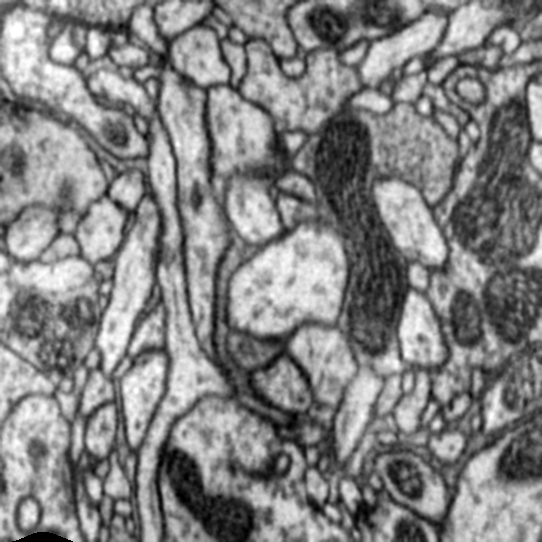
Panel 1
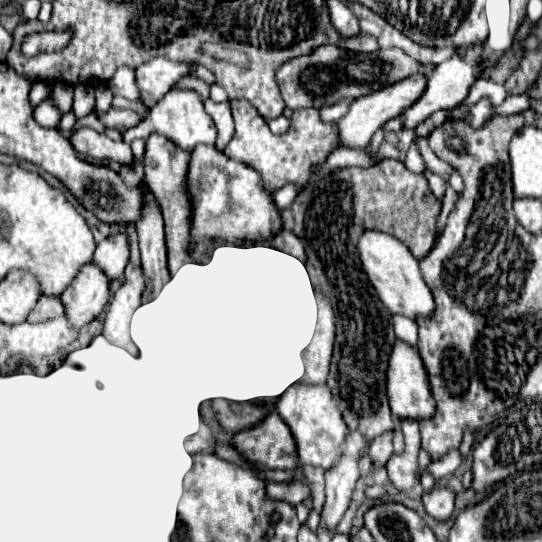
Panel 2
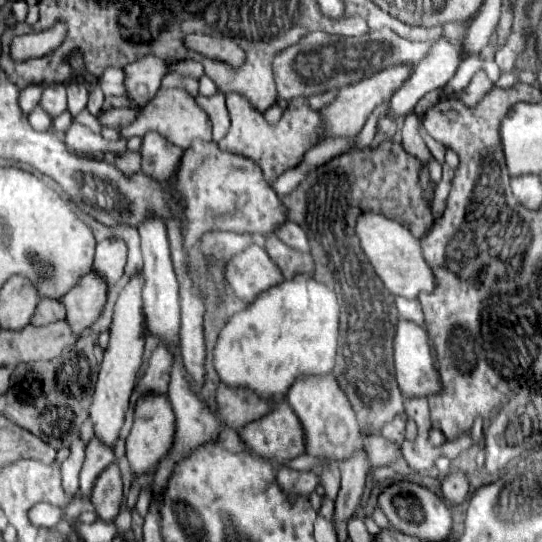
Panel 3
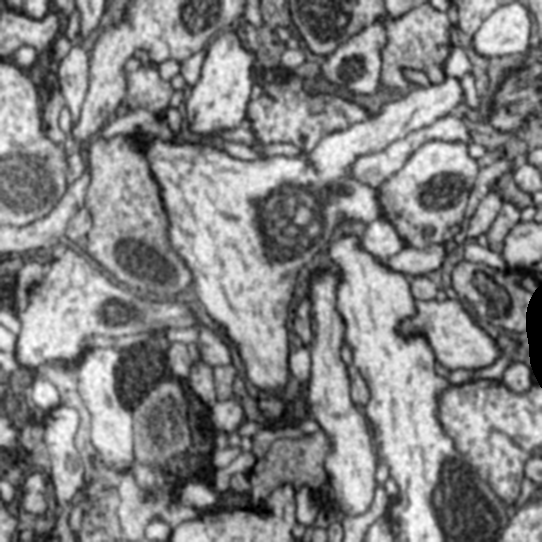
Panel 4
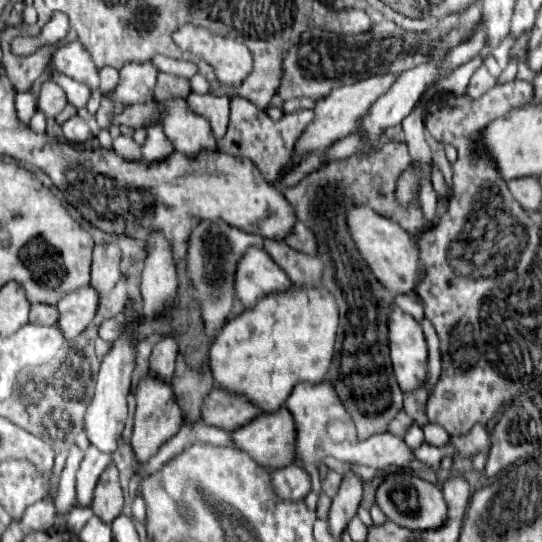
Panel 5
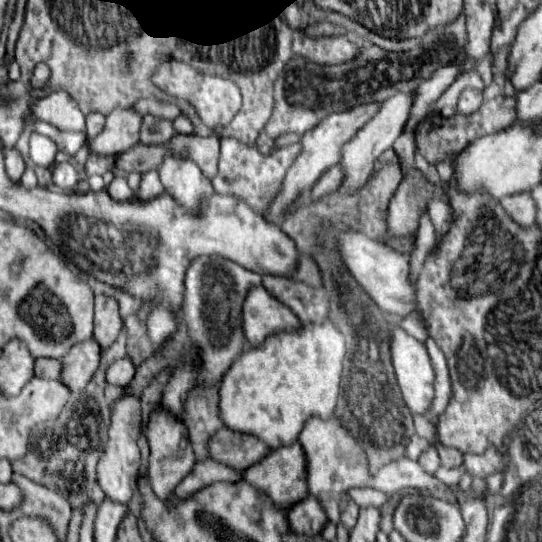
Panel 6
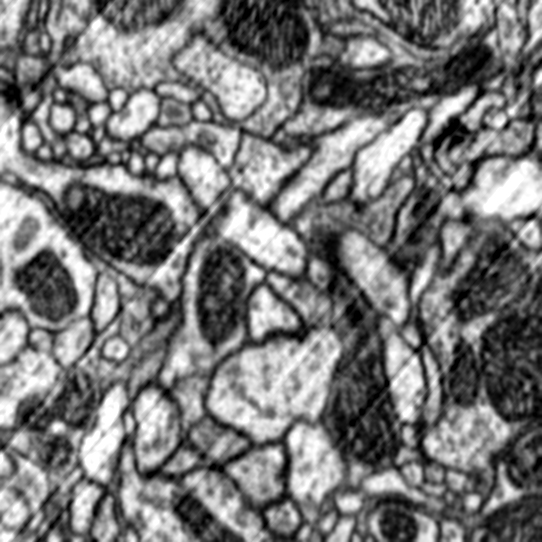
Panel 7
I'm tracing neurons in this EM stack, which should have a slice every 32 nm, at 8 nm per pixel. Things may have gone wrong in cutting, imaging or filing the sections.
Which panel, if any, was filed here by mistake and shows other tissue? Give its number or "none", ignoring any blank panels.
4

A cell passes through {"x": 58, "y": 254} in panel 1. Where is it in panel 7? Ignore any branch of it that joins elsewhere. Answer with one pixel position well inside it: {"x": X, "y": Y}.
{"x": 40, "y": 339}

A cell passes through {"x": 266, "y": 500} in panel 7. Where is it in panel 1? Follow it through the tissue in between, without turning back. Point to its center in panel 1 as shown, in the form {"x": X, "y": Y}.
{"x": 282, "y": 386}

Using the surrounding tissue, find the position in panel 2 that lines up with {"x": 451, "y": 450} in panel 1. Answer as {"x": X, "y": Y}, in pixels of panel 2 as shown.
{"x": 442, "y": 506}

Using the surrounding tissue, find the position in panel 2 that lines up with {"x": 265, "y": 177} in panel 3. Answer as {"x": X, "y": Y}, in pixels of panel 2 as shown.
{"x": 268, "y": 186}

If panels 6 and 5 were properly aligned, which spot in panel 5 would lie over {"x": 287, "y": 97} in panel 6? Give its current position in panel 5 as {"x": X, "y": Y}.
{"x": 301, "y": 64}

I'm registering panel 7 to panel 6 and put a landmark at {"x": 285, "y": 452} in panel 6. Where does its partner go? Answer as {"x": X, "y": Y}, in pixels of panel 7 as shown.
{"x": 271, "y": 448}

